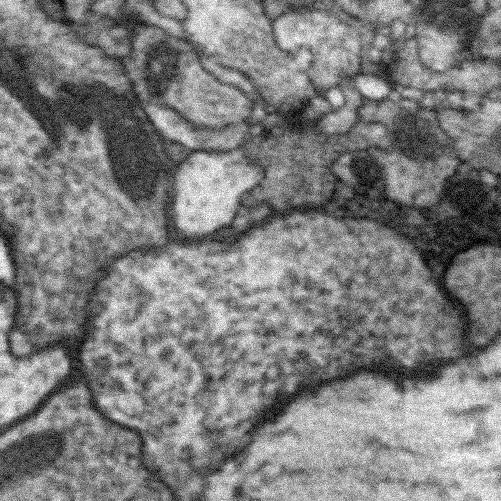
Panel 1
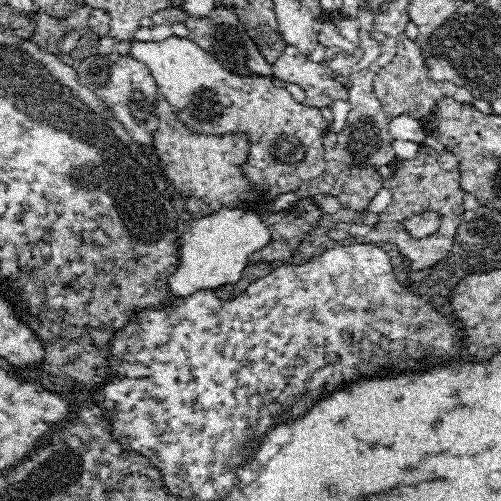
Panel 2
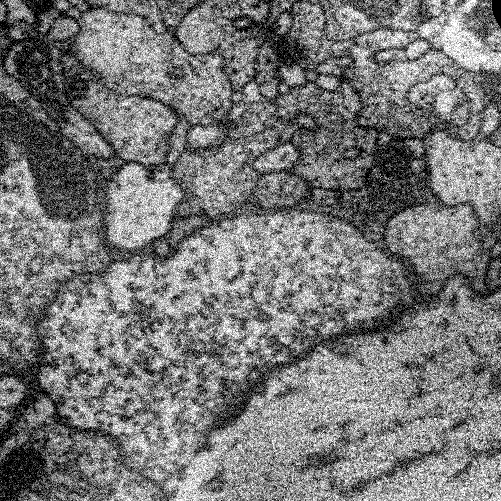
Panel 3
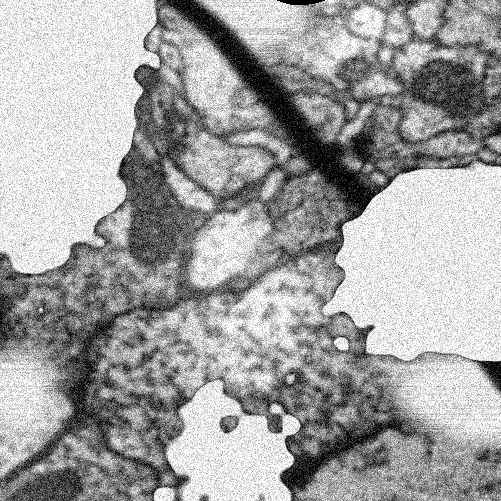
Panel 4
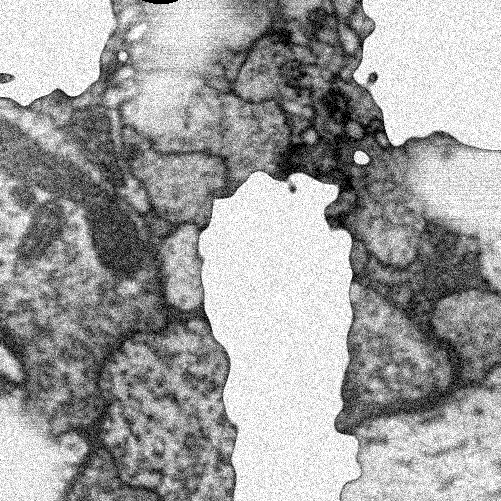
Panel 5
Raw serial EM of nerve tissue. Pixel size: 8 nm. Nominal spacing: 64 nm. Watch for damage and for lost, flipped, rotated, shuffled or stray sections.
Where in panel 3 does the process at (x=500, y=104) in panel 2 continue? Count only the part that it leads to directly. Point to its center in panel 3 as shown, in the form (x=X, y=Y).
(x=450, y=32)

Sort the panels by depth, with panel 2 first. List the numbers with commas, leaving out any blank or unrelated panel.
2, 5, 3, 4, 1

